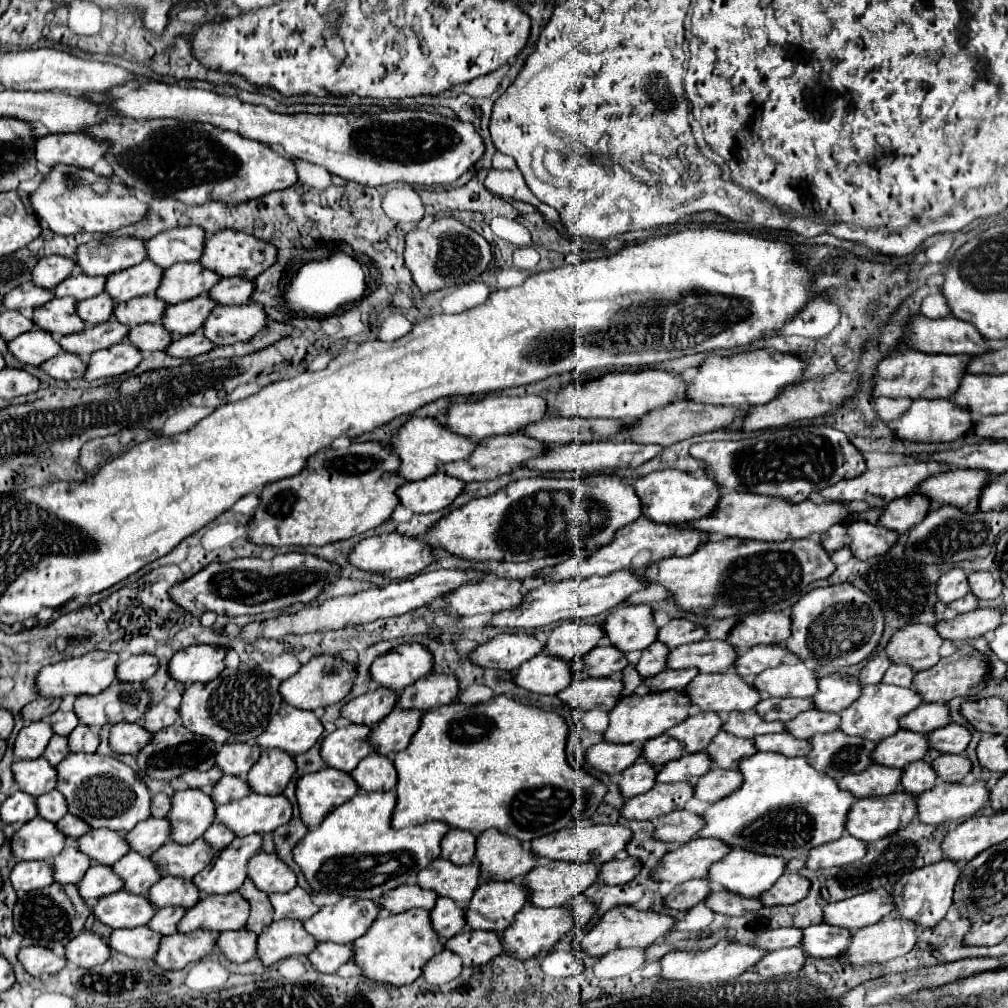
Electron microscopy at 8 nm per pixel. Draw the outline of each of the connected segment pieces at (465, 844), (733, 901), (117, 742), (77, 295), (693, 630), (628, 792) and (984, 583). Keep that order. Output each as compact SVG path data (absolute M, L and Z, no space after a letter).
M448 830L440 842L440 858L450 860L458 866L470 864L474 860L474 850L476 850L476 836L468 834L464 830Z
M712 890L708 894L706 906L724 916L742 916L752 910L760 910L762 904L758 898L740 898L736 894L728 894L728 890Z
M120 722L120 724L114 724L110 730L110 748L116 754L138 754L150 738L152 734L146 732L140 724Z
M72 274L64 282L60 282L60 286L56 286L54 294L58 298L70 296L76 302L80 302L80 300L86 300L104 292L104 282L106 278L88 278L84 274Z
M680 618L680 620L670 620L664 628L660 628L656 640L666 644L668 648L676 648L682 644L700 642L704 640L704 636L706 636L706 630L702 626L690 624L686 618Z
M640 760L622 772L622 780L618 786L620 786L620 794L628 800L632 796L648 792L654 784L656 784L656 768Z
M972 572L968 576L968 584L970 584L970 592L976 598L984 598L984 600L992 600L998 598L1002 594L1002 582L996 580L990 572Z

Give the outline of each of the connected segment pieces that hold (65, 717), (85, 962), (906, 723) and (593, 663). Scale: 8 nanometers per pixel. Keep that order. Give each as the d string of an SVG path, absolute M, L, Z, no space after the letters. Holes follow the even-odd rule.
M68 695L62 699L60 708L48 716L48 722L54 730L54 734L58 736L66 736L70 734L76 726L78 726L78 720L76 720L76 714L74 714L74 701L75 696Z
M84 930L72 942L68 942L64 958L68 964L78 968L92 968L96 964L104 964L110 958L110 946L102 942L100 936Z
M922 702L916 710L912 710L912 714L904 714L904 718L900 718L900 728L926 734L926 732L946 726L948 722L950 722L950 718L948 718L946 704Z
M596 646L588 654L582 654L574 660L574 664L576 664L574 674L578 678L580 676L592 676L592 678L608 676L610 678L610 676L622 672L628 664L624 654L620 650L616 650L614 646ZM586 660L590 660L590 662L586 662Z

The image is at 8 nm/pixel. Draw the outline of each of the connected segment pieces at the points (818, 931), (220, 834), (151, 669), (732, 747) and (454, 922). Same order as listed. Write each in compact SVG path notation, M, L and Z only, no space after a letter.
M818 924L804 928L804 942L802 950L812 958L834 958L842 950L846 950L850 942L850 932L830 926L830 924Z
M214 822L206 832L204 832L204 836L202 836L202 840L206 842L206 844L210 844L216 852L218 850L222 850L224 846L228 846L228 842L232 842L236 836L226 828L226 826L222 826L222 824L218 824L218 822Z
M152 654L130 656L116 666L116 678L120 682L146 682L158 668L158 660Z
M720 730L704 752L710 756L714 766L726 768L726 770L738 770L738 764L742 758L756 754L756 746L752 744L752 740L734 738L732 734Z
M450 898L436 900L436 906L430 912L430 922L440 940L442 938L448 940L448 938L456 936L466 926L464 910L460 906L456 906L456 902L452 902Z

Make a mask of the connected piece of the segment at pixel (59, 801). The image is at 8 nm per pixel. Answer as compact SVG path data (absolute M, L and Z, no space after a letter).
M50 790L48 794L38 796L36 810L38 810L38 816L48 820L48 822L58 822L68 812L64 796L58 794L58 790Z

